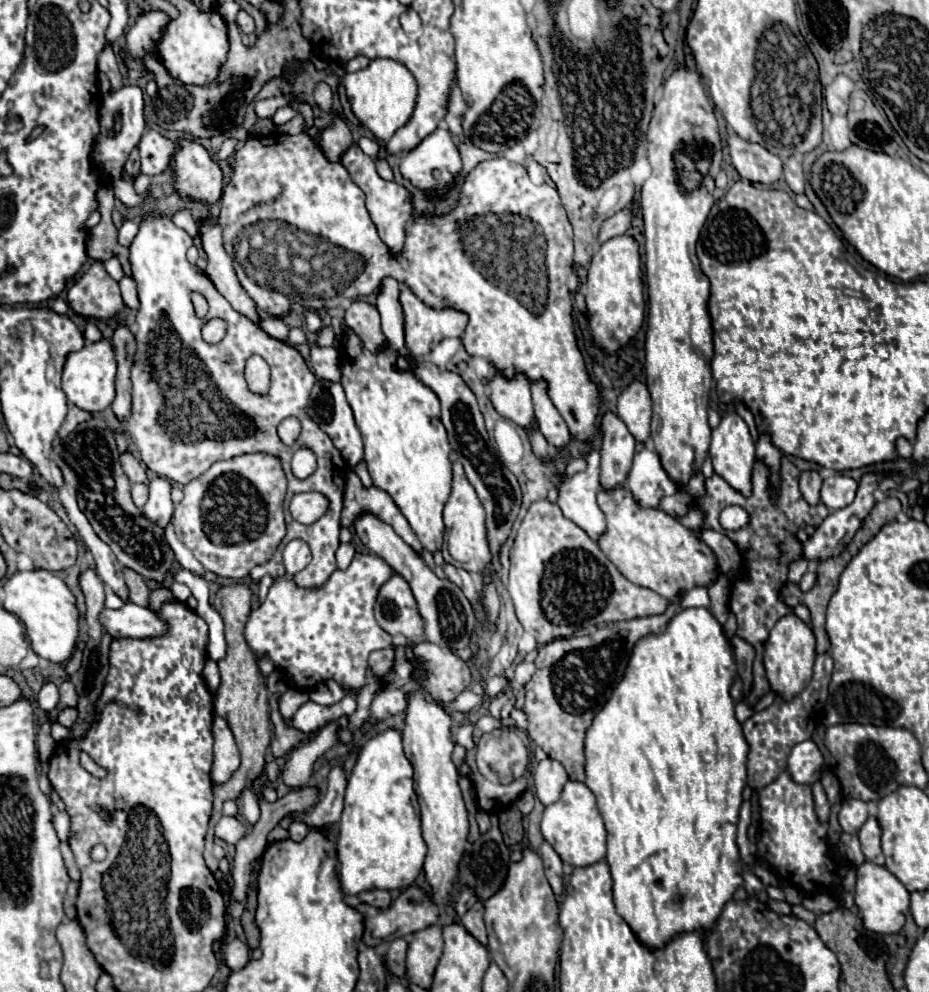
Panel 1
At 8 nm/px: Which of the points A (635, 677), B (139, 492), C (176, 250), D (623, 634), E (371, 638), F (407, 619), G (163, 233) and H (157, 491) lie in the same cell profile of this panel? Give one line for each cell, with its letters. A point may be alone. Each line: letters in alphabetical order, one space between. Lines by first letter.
A
B
C G
D
E
F
H

